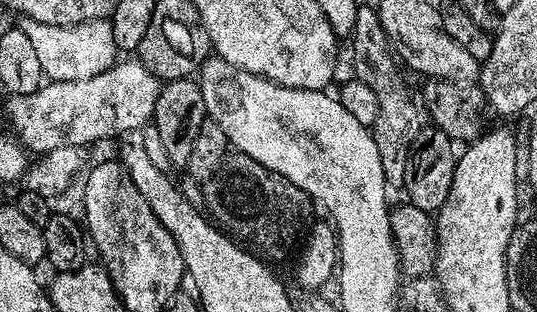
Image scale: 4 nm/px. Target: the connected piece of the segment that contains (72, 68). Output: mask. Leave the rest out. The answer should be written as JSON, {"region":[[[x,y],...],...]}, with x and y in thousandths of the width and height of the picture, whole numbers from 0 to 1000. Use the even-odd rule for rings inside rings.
{"region":[[[45,51],[34,54],[30,67],[30,93],[39,96],[63,144],[78,240],[93,260],[166,253],[203,224],[220,189],[222,163],[201,58],[162,64],[132,83],[78,77]]]}

